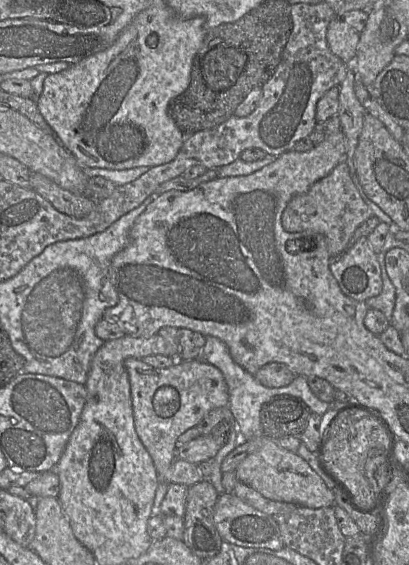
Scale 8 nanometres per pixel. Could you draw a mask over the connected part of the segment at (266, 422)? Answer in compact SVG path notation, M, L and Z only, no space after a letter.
M279 395L266 402L260 411L263 434L278 440L298 436L307 427L311 410L300 398Z

